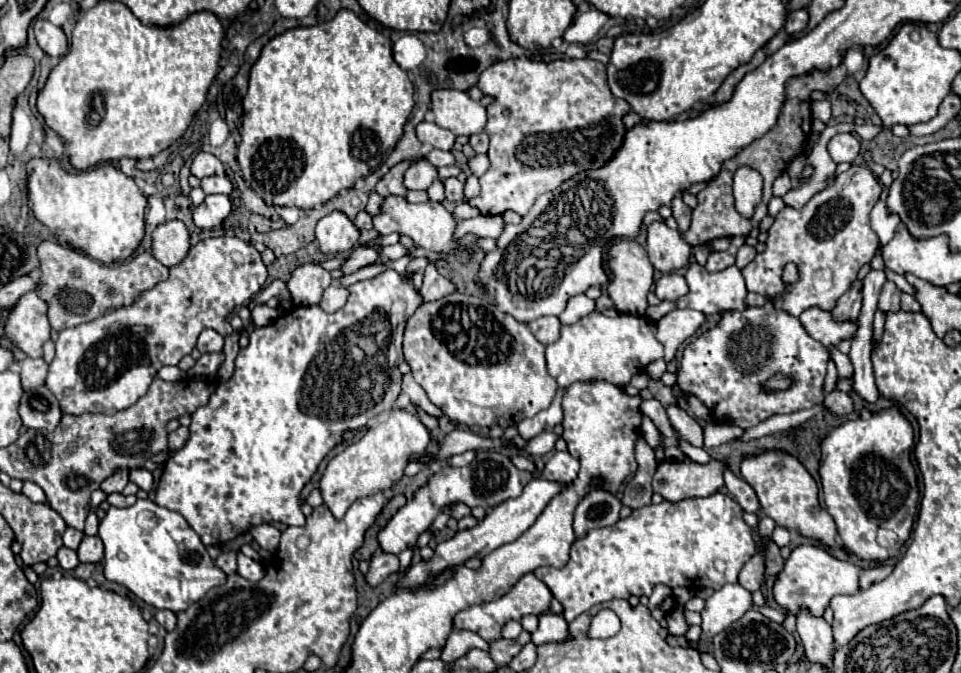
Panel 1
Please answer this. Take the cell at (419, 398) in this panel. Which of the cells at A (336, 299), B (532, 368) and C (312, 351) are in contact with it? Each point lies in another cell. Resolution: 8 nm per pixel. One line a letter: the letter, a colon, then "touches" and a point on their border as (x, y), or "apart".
A: apart
B: touches (426, 393)
C: touches (401, 383)

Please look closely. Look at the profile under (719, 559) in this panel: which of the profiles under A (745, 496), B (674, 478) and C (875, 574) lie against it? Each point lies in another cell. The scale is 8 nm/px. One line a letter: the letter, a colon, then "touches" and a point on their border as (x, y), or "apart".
A: touches (734, 500)
B: touches (692, 497)
C: apart

